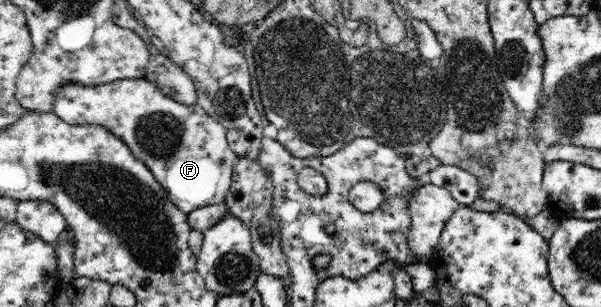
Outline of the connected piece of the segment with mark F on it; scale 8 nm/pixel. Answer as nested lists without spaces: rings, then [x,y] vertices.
[[[130,78],[124,80],[118,80],[116,82],[108,84],[100,84],[100,86],[84,86],[83,84],[78,84],[77,82],[70,82],[70,84],[64,84],[56,98],[54,98],[53,113],[59,116],[64,122],[68,122],[74,126],[80,126],[80,124],[97,124],[98,126],[103,126],[107,128],[112,134],[115,134],[118,138],[122,139],[122,142],[126,143],[126,146],[130,147],[130,152],[154,175],[154,179],[163,186],[163,189],[167,193],[168,199],[179,207],[179,210],[184,211],[186,216],[189,212],[196,211],[200,208],[206,206],[224,204],[226,196],[230,192],[232,184],[232,172],[234,170],[234,161],[238,157],[237,154],[229,147],[229,142],[227,141],[227,130],[222,123],[214,120],[198,103],[191,105],[185,105],[181,102],[176,102],[176,100],[166,96],[162,93],[162,89],[158,89],[158,85],[154,82],[150,82],[148,79],[140,78]]]

